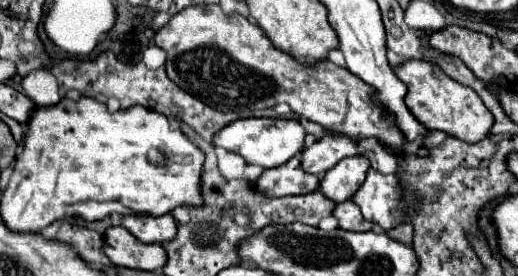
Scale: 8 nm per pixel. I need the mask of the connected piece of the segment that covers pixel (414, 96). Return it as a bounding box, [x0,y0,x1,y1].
[394,59,494,143]

